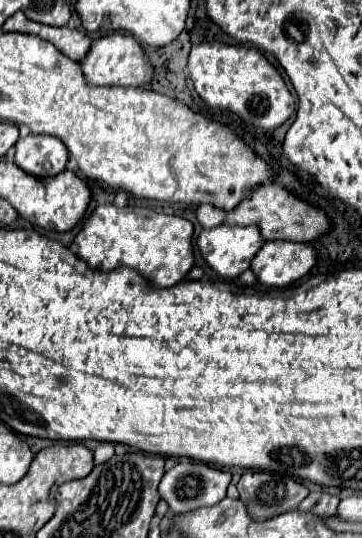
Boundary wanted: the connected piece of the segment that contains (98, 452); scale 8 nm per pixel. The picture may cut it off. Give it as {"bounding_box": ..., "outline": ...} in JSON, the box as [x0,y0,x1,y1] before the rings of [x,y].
{"bounding_box":[93,443,114,466],"outline":[[[101,443],[93,452],[95,466],[108,461],[114,455],[114,444]]]}

